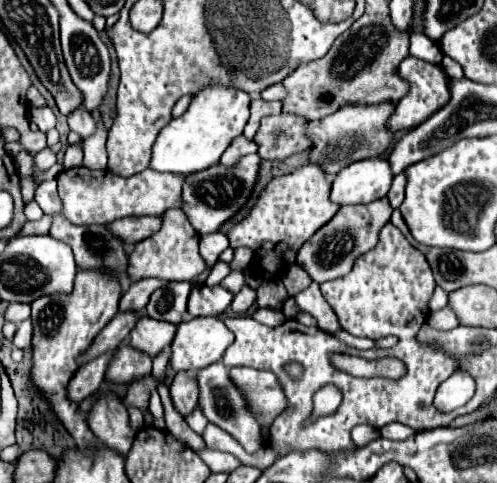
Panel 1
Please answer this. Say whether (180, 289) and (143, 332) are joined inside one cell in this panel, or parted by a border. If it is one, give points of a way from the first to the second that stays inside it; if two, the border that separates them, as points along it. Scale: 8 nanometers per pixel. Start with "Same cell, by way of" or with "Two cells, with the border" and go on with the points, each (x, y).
Two cells, with the border (143, 314), (149, 315), (149, 318), (154, 318), (155, 320), (162, 320), (177, 325)

